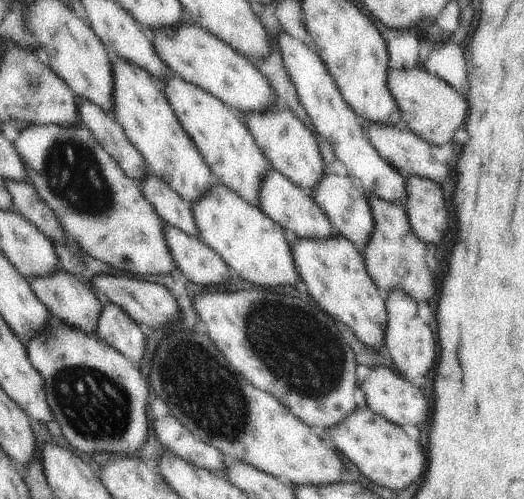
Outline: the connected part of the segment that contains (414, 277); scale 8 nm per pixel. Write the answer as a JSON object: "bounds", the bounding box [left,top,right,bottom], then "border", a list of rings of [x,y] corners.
{"bounds":[363,192,436,302],"border":[[[370,192],[365,193],[368,196],[368,204],[372,208],[374,224],[376,224],[372,230],[372,238],[363,249],[369,277],[384,299],[392,290],[404,290],[417,302],[430,302],[436,296],[436,282],[432,282],[432,274],[424,258],[428,246],[414,234],[411,219],[406,214],[405,204],[388,202]]]}

